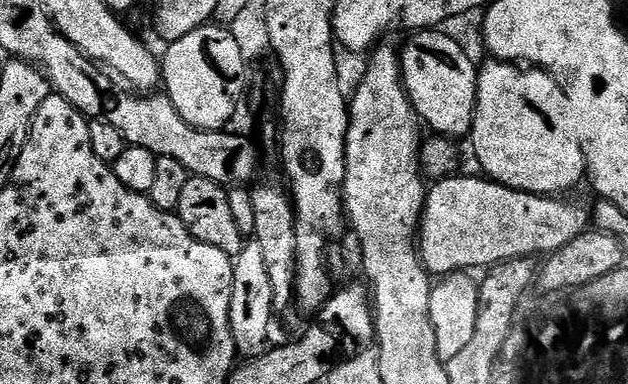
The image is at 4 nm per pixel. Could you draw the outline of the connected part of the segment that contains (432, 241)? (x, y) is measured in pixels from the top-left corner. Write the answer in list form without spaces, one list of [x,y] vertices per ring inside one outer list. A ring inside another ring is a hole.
[[[453,174],[437,179],[427,188],[424,200],[424,213],[418,228],[418,254],[421,263],[432,277],[445,277],[452,272],[471,272],[471,267],[491,269],[497,263],[511,259],[547,257],[552,252],[570,245],[574,237],[589,230],[590,215],[576,203],[563,203],[560,197],[531,195],[525,191],[515,191],[501,183],[493,183],[487,177],[475,179],[472,175]]]

